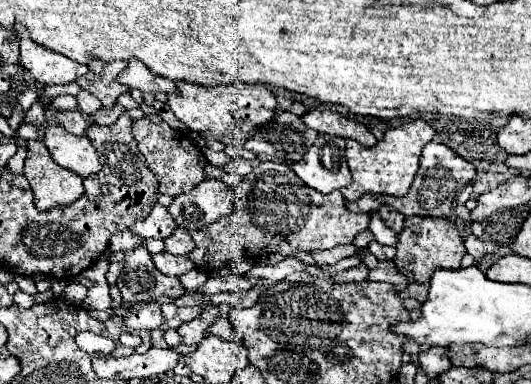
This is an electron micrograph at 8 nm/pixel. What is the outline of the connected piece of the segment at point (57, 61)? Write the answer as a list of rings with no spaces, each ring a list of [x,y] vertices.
[[[19,34],[19,52],[21,52],[21,64],[41,84],[63,86],[75,82],[81,76],[86,76],[88,79],[93,77],[88,66],[81,66],[75,60],[33,42],[27,34]]]

